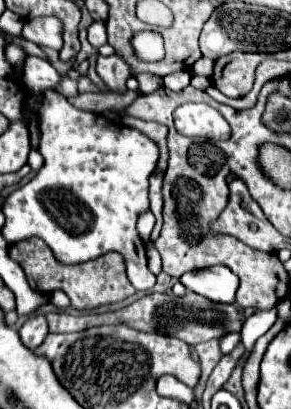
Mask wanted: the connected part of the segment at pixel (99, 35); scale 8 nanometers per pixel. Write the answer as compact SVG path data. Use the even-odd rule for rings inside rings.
M94 21L87 30L87 39L96 48L106 44L107 31L105 24Z

